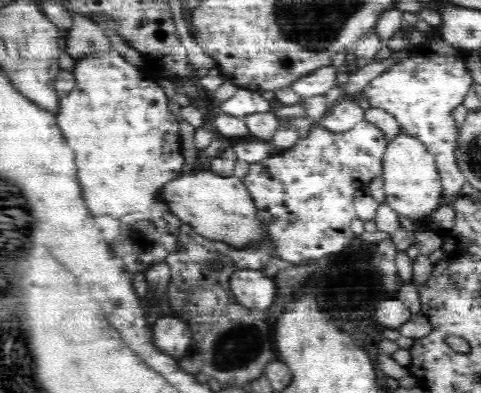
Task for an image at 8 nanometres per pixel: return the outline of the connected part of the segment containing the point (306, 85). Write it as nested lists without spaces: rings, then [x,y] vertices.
[[[330,63],[316,68],[305,74],[302,78],[290,84],[301,98],[308,98],[314,95],[324,95],[330,88],[337,85],[338,74],[342,68],[337,68]]]

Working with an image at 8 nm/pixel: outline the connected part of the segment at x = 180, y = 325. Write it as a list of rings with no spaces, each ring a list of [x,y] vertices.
[[[170,314],[159,318],[152,328],[154,348],[164,356],[170,356],[174,360],[181,359],[187,353],[192,340],[189,328],[185,322]]]

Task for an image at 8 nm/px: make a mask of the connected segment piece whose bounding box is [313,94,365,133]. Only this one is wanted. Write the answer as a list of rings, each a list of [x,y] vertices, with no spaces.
[[[344,94],[334,104],[330,104],[324,114],[313,124],[337,133],[352,128],[358,121],[364,119],[365,112],[358,103],[358,99]]]

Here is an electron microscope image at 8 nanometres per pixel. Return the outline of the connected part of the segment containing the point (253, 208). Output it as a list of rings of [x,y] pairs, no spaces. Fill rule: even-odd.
[[[200,172],[183,174],[180,180],[172,181],[172,186],[167,186],[164,190],[168,190],[166,200],[172,202],[172,213],[182,218],[182,222],[192,226],[198,234],[238,250],[252,250],[258,246],[265,246],[265,250],[269,250],[269,256],[278,255],[268,225],[264,217],[260,217],[255,198],[242,179],[234,175],[224,177],[214,172]]]

